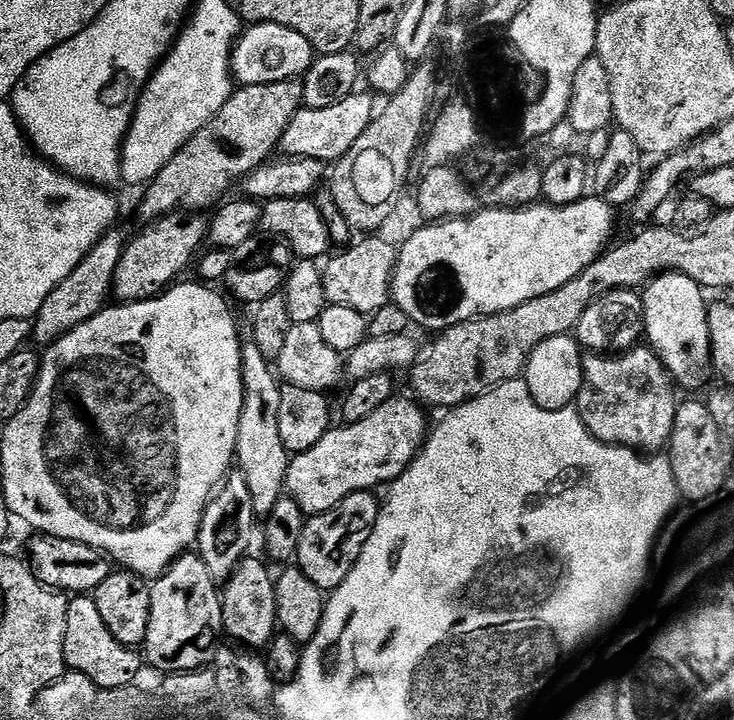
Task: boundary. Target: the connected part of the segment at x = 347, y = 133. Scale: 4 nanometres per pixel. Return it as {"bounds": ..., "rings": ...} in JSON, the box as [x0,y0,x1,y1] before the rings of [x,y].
{"bounds":[279,95,374,162],"rings":[[[360,95],[347,96],[345,100],[338,102],[338,106],[326,106],[326,110],[301,107],[290,126],[286,126],[286,134],[282,134],[280,139],[279,151],[288,158],[325,162],[335,162],[347,156],[354,142],[362,138],[362,134],[372,125],[374,119],[371,100],[373,97]]]}

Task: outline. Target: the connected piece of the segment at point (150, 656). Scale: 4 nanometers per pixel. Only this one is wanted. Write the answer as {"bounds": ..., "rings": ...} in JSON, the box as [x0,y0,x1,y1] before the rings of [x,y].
{"bounds":[142,554,224,674],"rings":[[[199,554],[179,556],[162,575],[151,581],[150,587],[152,593],[142,645],[143,659],[161,668],[164,674],[203,669],[211,661],[216,635],[219,637],[224,627],[220,605],[222,596],[217,581],[213,580],[210,570],[206,570],[206,562],[202,562]]]}

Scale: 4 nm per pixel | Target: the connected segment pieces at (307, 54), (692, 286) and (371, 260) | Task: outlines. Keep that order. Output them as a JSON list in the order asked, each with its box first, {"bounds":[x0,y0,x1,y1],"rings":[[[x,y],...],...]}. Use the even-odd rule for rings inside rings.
[{"bounds":[232,24,312,86],"rings":[[[252,24],[243,29],[232,49],[232,78],[237,85],[266,86],[302,78],[312,68],[312,43],[294,30],[277,24]]]},{"bounds":[642,272,710,388],"rings":[[[681,272],[653,275],[642,292],[644,314],[642,332],[647,347],[662,362],[669,377],[684,388],[696,388],[710,372],[710,332],[705,289]]]},{"bounds":[323,234,398,317],"rings":[[[376,234],[360,239],[364,240],[357,239],[351,246],[337,251],[340,253],[336,257],[333,255],[327,261],[328,265],[323,265],[324,290],[329,304],[350,306],[350,310],[358,310],[364,316],[371,317],[373,313],[383,310],[390,304],[392,275],[396,269],[398,248],[395,243],[392,245],[388,240],[379,240]]]}]

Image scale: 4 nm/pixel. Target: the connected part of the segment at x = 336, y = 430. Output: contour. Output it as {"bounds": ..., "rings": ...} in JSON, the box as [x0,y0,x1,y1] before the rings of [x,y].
{"bounds":[282,399,430,518],"rings":[[[390,399],[382,406],[378,406],[378,410],[374,410],[374,414],[370,414],[358,422],[329,428],[328,433],[322,439],[314,446],[310,446],[310,450],[295,453],[289,459],[288,473],[284,476],[282,484],[283,487],[288,487],[287,495],[303,510],[305,517],[311,518],[322,514],[326,510],[338,506],[338,502],[342,502],[342,498],[355,492],[376,490],[379,484],[387,485],[408,469],[408,465],[416,459],[416,453],[424,447],[430,423],[428,424],[427,418],[424,417],[425,409],[415,399],[407,399]]]}

